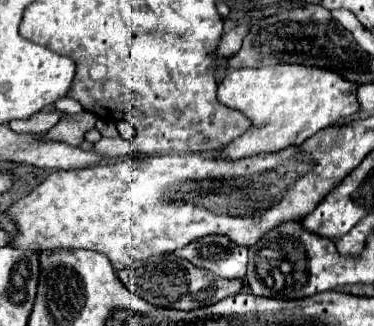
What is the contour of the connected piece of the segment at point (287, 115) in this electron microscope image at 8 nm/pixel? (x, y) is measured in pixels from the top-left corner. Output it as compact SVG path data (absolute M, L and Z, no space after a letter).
M270 66L242 68L226 74L218 88L218 100L242 112L250 120L250 128L220 152L226 160L238 160L268 152L280 152L290 144L302 144L308 136L328 128L338 120L346 120L358 112L356 84L344 80L336 72L314 66Z

